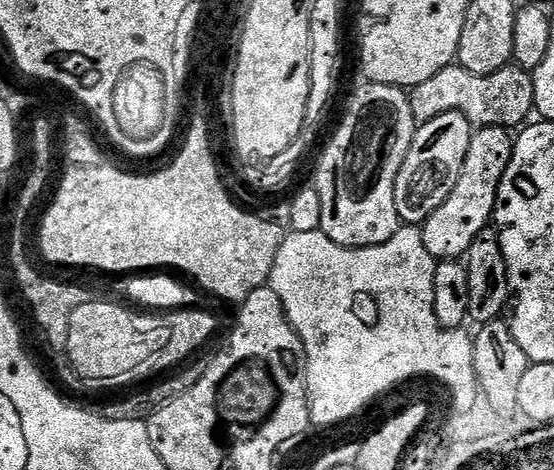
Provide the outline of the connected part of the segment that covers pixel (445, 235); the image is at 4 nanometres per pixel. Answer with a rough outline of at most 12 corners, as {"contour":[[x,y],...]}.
{"contour":[[477,128],[451,198],[420,225],[434,260],[490,227],[511,163],[508,128]]}

